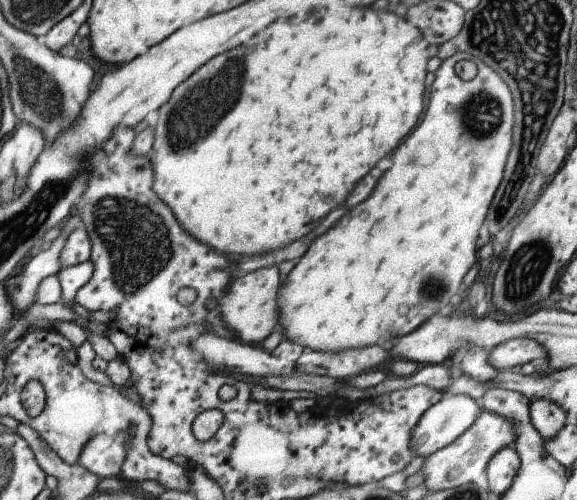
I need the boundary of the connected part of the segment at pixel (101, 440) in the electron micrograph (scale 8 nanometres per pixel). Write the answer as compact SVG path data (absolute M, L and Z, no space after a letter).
M119 430L113 436L95 436L87 440L77 463L99 479L120 475L120 466L126 455L123 448L125 436L127 432Z

